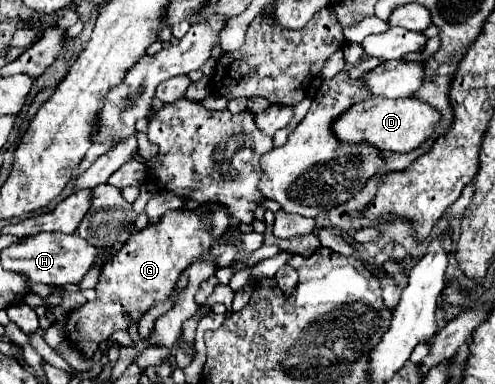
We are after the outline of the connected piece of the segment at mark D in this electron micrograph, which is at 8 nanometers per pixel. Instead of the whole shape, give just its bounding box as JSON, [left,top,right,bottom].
[333,97,441,153]

